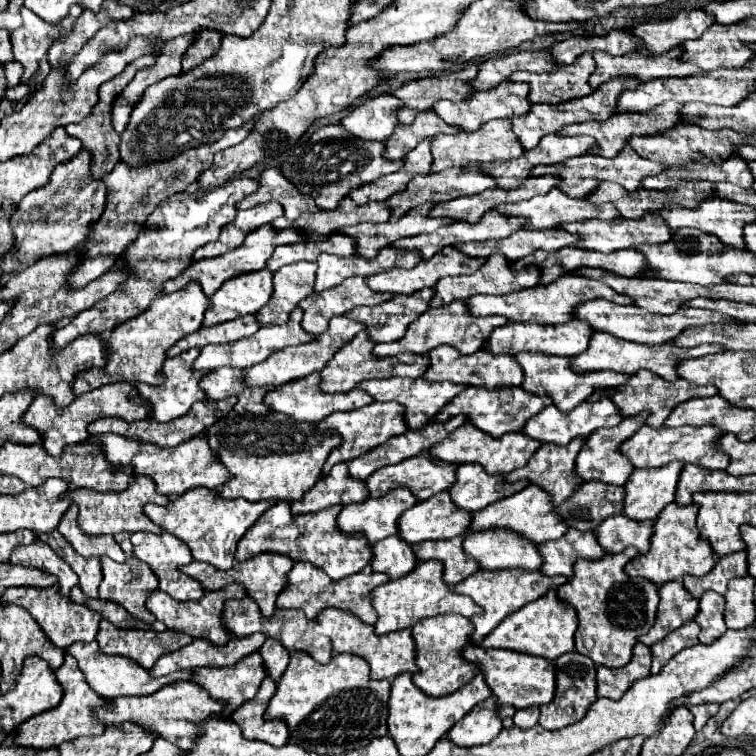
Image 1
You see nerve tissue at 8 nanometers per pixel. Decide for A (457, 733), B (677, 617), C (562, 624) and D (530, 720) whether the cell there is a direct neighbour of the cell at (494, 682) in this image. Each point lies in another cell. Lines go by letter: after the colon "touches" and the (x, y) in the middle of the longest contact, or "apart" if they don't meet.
A: touches (495, 699)
B: apart
C: touches (517, 652)
D: touches (528, 707)

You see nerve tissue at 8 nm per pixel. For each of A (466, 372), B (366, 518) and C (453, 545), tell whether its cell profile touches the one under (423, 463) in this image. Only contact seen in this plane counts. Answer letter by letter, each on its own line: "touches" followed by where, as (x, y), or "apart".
A: apart
B: touches (393, 489)
C: apart

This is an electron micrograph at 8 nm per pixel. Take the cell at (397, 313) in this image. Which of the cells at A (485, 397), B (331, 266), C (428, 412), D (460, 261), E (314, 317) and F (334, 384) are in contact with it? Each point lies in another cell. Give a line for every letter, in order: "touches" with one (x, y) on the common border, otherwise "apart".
A: apart
B: apart
C: apart
D: touches (414, 292)
E: touches (382, 302)
F: touches (370, 337)

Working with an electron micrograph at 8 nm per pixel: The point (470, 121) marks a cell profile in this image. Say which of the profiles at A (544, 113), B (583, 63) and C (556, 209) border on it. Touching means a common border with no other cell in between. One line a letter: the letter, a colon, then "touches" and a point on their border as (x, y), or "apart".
A: touches (523, 113)
B: touches (529, 91)
C: apart

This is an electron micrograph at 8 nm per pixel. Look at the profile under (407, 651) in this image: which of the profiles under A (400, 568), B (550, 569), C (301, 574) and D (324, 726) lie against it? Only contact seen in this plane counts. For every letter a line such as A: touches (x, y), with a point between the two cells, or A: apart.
A: apart
B: apart
C: touches (347, 610)
D: touches (367, 664)

